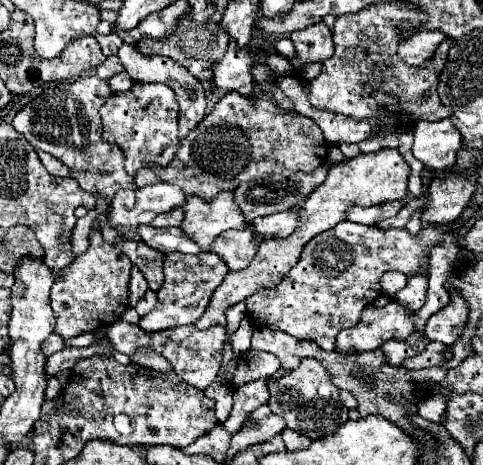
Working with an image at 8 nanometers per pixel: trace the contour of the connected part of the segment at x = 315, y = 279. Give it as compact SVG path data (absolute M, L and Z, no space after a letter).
M344 220L336 228L322 232L320 236L314 236L304 246L298 264L280 280L280 284L274 290L260 288L256 294L248 296L246 314L256 328L282 330L298 340L312 340L322 350L332 352L336 348L336 332L356 326L362 308L380 296L380 276L388 270L398 270L408 276L420 270L428 270L428 252L432 246L436 246L442 240L446 232L450 232L450 226L422 228L420 236L412 236L402 228L380 230L374 226L360 226Z

